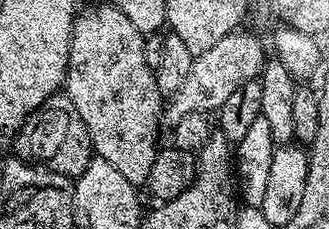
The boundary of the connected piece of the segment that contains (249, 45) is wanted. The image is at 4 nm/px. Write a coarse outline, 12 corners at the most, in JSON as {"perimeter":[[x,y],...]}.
{"perimeter":[[241,30],[194,57],[163,109],[218,113],[263,73],[263,44]]}

